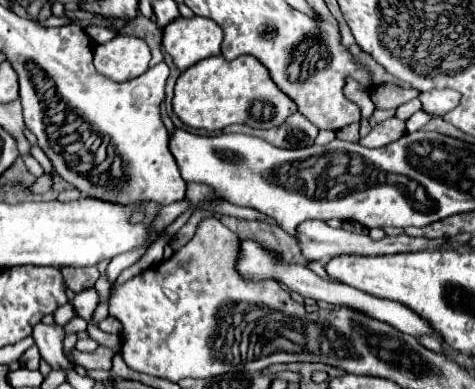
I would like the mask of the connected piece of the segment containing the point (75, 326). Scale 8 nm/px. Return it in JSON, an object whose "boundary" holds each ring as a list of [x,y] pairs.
{"boundary":[[[74,316],[74,320],[70,320],[70,322],[64,326],[64,334],[68,336],[68,334],[84,332],[84,330],[86,330],[86,326],[88,326],[88,322],[86,322],[84,318],[80,318],[80,316]]]}

